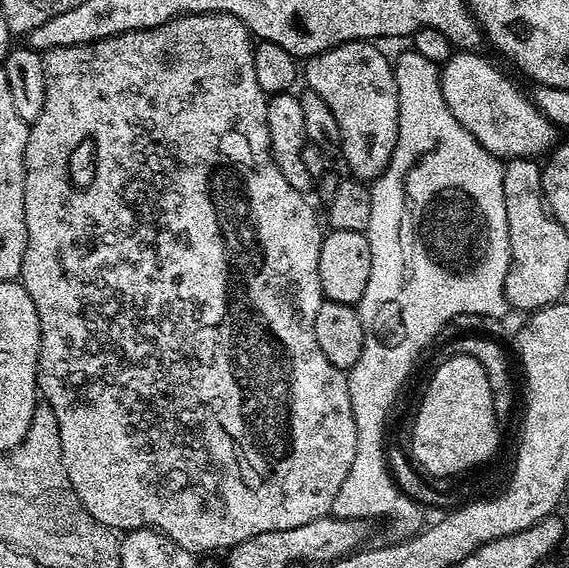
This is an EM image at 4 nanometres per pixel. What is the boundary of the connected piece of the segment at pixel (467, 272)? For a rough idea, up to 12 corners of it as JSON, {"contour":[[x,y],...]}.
{"contour":[[394,57],[370,185],[357,454],[331,512],[415,524],[387,415],[454,316],[509,312],[504,161]]}

